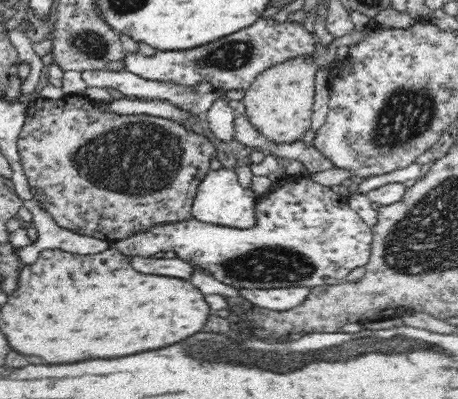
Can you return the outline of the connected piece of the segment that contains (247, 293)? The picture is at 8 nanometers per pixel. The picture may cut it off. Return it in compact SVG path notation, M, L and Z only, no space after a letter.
M308 287L279 289L254 289L239 290L242 299L252 302L254 305L272 311L288 311L302 305L311 293Z

